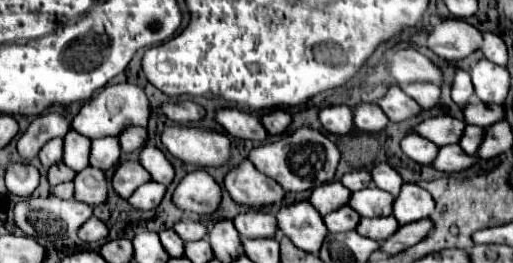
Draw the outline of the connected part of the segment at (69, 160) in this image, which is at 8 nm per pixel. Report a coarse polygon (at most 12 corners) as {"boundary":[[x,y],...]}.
{"boundary":[[64,136],[64,164],[74,172],[88,166],[90,138]]}

